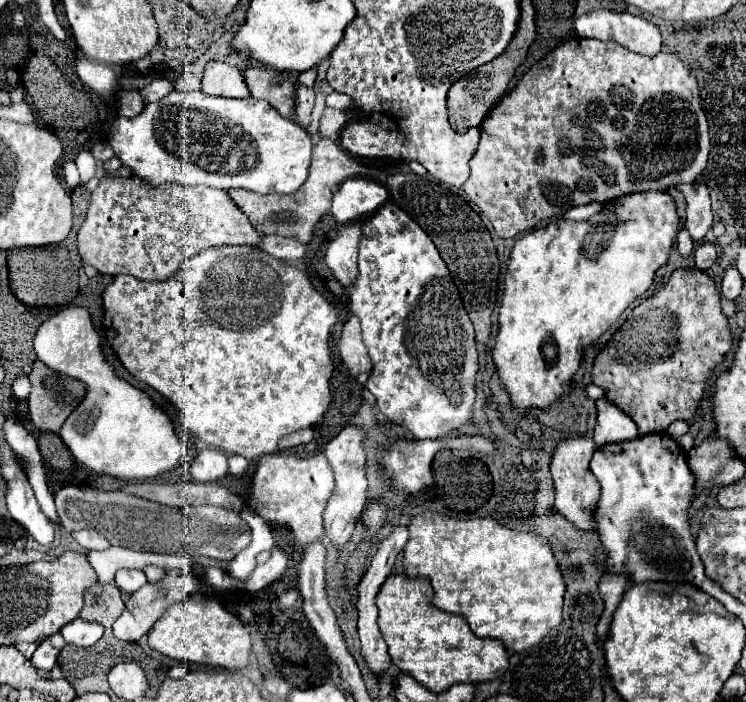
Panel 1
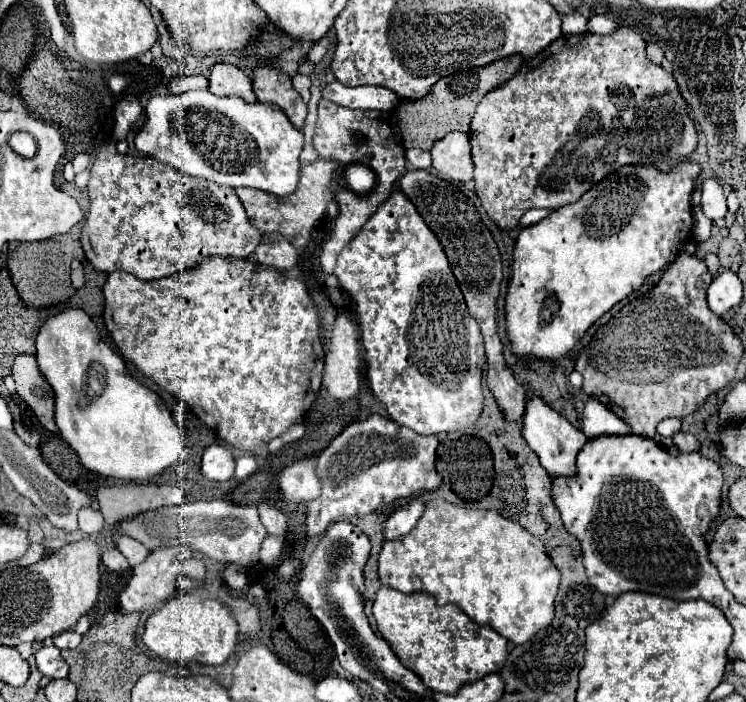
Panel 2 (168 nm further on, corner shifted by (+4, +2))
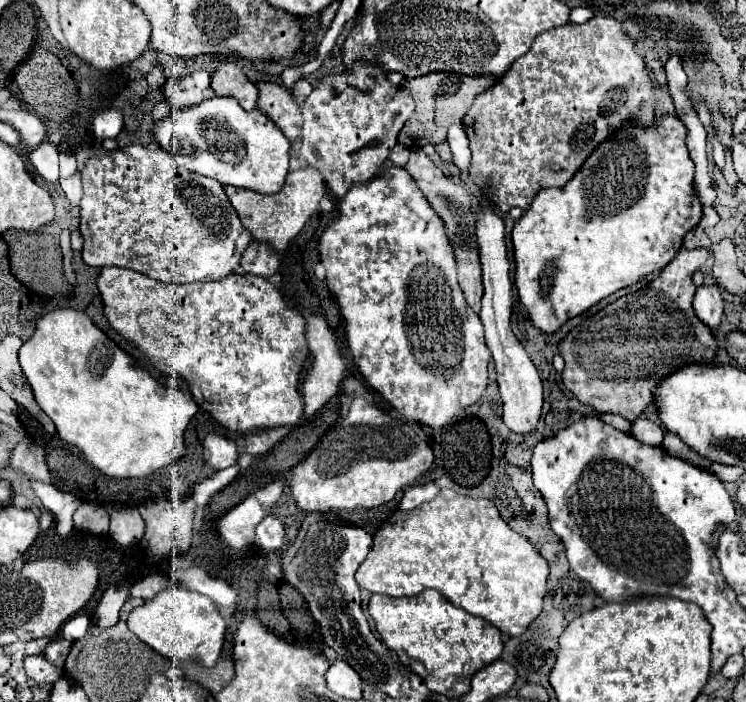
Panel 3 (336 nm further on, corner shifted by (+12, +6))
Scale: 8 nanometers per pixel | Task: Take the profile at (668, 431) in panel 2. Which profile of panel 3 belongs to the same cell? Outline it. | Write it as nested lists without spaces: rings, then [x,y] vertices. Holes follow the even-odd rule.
[[[638,418],[636,422],[632,422],[632,436],[644,444],[660,444],[664,430],[660,428],[660,424],[648,418]]]

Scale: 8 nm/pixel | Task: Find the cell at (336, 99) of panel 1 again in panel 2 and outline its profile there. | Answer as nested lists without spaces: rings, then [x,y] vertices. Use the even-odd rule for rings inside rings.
[[[332,82],[324,86],[322,96],[340,106],[360,108],[360,110],[390,110],[398,102],[398,96],[390,88],[384,86],[348,88],[340,82]]]

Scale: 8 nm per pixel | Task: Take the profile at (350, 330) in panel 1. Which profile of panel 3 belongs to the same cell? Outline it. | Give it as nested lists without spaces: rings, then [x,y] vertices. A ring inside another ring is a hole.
[[[308,316],[306,318],[306,340],[312,354],[312,370],[310,376],[302,382],[302,394],[304,394],[304,416],[312,416],[318,408],[322,408],[332,396],[338,394],[340,382],[346,372],[346,362],[340,356],[336,332],[330,328],[330,324],[322,316]]]

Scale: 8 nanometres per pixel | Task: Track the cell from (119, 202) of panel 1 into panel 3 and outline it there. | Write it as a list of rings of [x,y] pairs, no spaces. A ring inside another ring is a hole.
[[[126,146],[120,150],[98,148],[82,168],[84,196],[80,202],[80,234],[84,238],[82,258],[88,266],[120,266],[136,270],[162,282],[220,280],[240,266],[242,252],[252,234],[246,230],[228,202],[218,180],[180,168],[160,146]]]

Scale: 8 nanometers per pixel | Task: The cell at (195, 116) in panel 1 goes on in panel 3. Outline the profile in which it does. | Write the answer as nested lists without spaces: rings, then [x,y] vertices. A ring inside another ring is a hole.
[[[212,96],[208,102],[174,110],[170,116],[156,120],[150,134],[174,156],[178,166],[214,178],[224,186],[232,184],[260,194],[276,194],[286,182],[290,140],[270,122],[268,114],[260,108],[244,110],[236,98]]]

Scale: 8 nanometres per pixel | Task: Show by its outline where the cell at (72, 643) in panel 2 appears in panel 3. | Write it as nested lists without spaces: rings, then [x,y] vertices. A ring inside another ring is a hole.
[[[58,638],[58,640],[48,642],[48,646],[46,646],[46,650],[44,650],[44,656],[46,656],[52,664],[56,664],[58,668],[62,668],[68,652],[70,652],[70,642],[68,642],[66,638]]]

